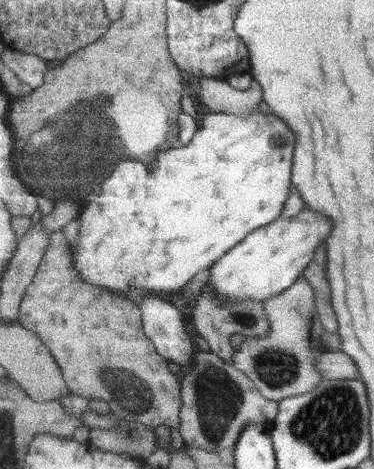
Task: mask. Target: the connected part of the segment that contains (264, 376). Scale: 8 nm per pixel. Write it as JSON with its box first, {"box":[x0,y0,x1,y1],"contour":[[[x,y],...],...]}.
{"box":[233,277,328,402],"contour":[[[301,277],[291,288],[265,300],[264,308],[272,323],[272,331],[265,337],[247,338],[236,348],[233,365],[247,374],[257,389],[273,401],[280,402],[313,391],[324,379],[316,369],[316,361],[328,352],[322,340],[327,331],[320,321],[315,289]]]}

